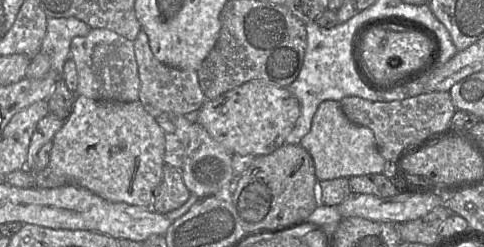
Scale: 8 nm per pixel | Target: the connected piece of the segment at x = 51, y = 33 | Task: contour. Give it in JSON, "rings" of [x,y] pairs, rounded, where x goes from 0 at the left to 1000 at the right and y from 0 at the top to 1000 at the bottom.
{"rings":[[[97,73],[95,138],[85,215],[103,231],[105,283],[128,312],[134,251],[147,235],[145,178],[157,146],[178,146],[188,109],[153,73]]]}

